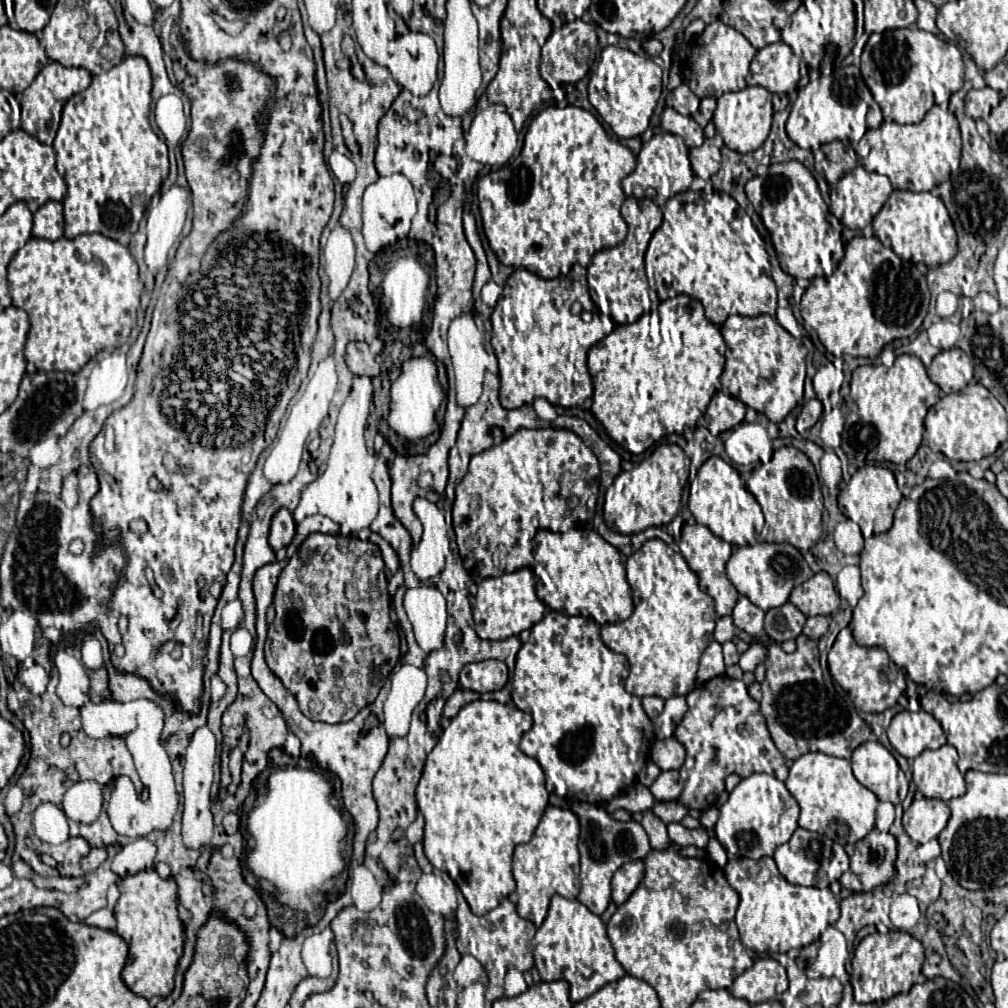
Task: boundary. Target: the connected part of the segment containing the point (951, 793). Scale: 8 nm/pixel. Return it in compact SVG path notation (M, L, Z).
M946 744L938 750L924 750L914 762L914 782L926 798L940 798L944 802L962 796L966 792L964 776L958 766L958 752L954 746Z

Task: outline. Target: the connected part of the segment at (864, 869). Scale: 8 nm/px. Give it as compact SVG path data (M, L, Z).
M878 828L856 844L848 844L850 870L840 878L842 888L850 892L870 892L876 886L888 884L896 876L896 852L896 838Z

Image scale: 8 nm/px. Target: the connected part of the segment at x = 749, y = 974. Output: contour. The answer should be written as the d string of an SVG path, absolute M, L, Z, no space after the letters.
M758 958L752 968L742 972L730 992L736 998L748 1000L752 1006L758 1002L768 1002L780 998L788 988L786 968L774 958Z

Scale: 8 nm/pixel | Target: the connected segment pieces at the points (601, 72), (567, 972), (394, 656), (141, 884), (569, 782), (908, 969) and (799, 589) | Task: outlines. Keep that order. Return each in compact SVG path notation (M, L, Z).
M606 46L598 64L590 72L590 104L618 138L634 138L648 128L661 91L662 68L652 58L638 56L626 48Z
M552 896L550 910L532 940L534 962L544 982L566 980L570 984L570 1000L580 1002L600 990L604 984L616 982L626 972L614 958L614 948L606 936L606 926L600 916L592 914L578 900Z
M318 532L310 534L300 544L298 552L290 558L286 568L280 572L272 606L276 610L276 618L268 626L268 638L266 638L266 646L264 646L266 664L282 680L282 684L296 696L298 706L300 706L304 716L308 716L310 720L324 720L328 724L346 722L346 720L352 720L364 706L368 706L376 700L386 676L392 672L392 668L396 666L396 660L400 658L400 636L398 636L398 624L392 622L392 618L390 618L388 580L386 580L386 574L384 574L384 562L382 562L380 548L374 542L362 542L356 536L340 536L340 534L332 536L332 534L318 534Z
M152 868L152 870L142 870L142 872L136 872L136 874L124 876L120 880L118 888L120 888L120 898L114 906L114 914L116 914L116 922L118 922L116 932L128 942L130 956L132 956L130 968L124 968L122 978L132 992L136 992L136 994L140 994L148 1000L156 998L156 996L164 998L174 988L176 966L178 966L178 960L180 960L182 950L184 950L184 924L178 916L178 886L176 886L176 880L174 878L160 878L156 868Z
M548 612L532 626L530 640L522 644L516 656L511 698L522 712L532 714L534 718L532 728L520 740L520 750L538 760L550 792L568 802L590 802L600 806L610 802L634 784L636 772L644 768L650 756L648 750L654 742L654 726L642 708L642 700L624 690L624 670L626 658L604 646L600 640L600 626L594 620L582 616L570 618L558 612Z
M890 932L888 936L870 934L866 936L851 960L853 995L856 1002L886 1002L896 994L906 994L916 983L924 983L927 979L922 974L924 964L924 948L922 944L906 934L906 932Z
M818 572L802 586L796 586L790 594L790 602L804 616L818 616L818 614L828 616L840 608L840 596L834 588L832 578L826 572Z

